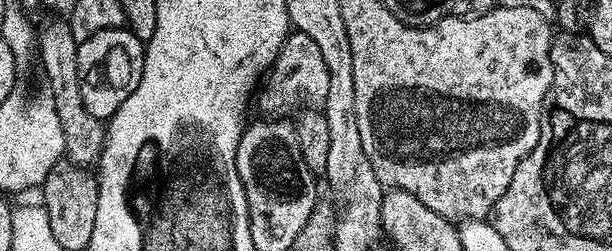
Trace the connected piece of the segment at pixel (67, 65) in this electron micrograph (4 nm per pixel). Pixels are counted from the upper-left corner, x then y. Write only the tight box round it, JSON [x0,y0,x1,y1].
[37,18,105,166]

